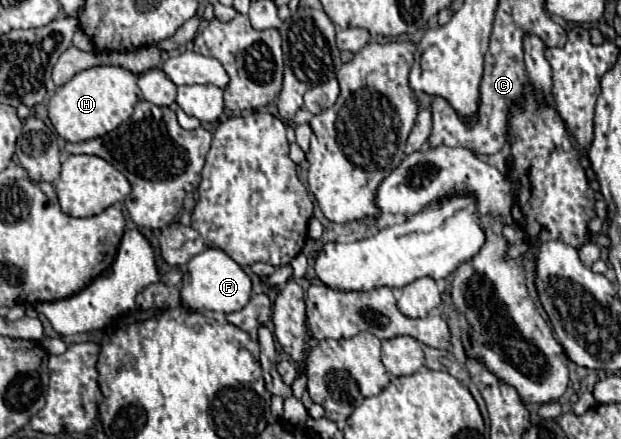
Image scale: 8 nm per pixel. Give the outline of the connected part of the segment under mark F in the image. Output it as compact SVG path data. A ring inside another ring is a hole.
M206 249L204 253L190 259L188 269L182 277L180 301L182 307L186 307L192 313L200 309L216 311L216 313L234 313L248 303L250 293L252 293L250 277L240 269L240 265L220 249Z

